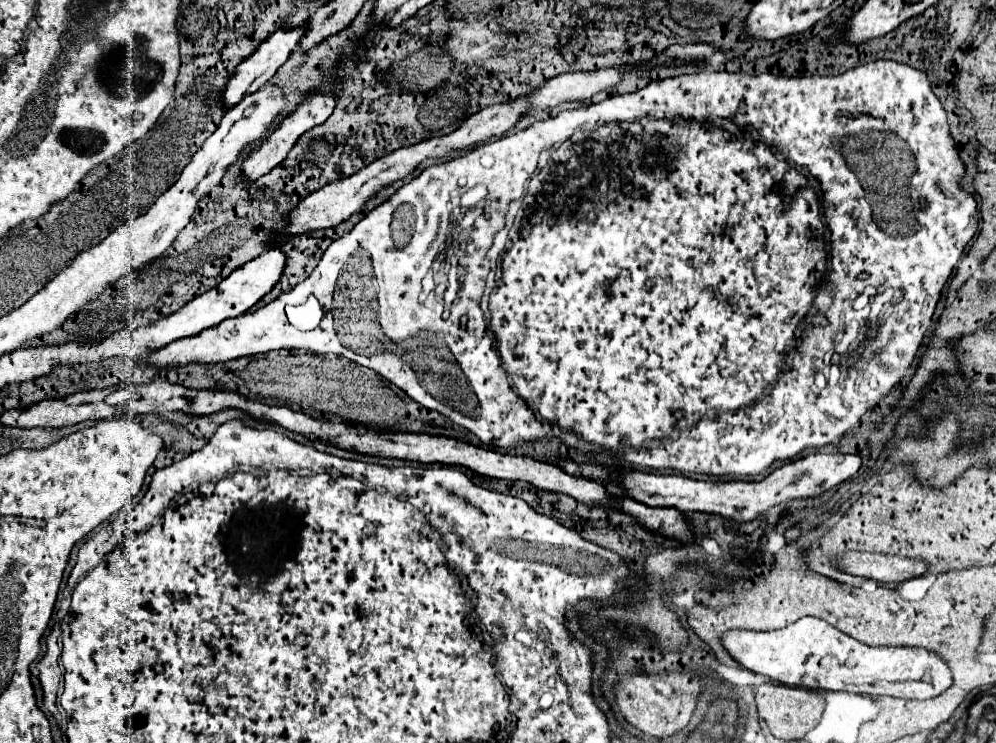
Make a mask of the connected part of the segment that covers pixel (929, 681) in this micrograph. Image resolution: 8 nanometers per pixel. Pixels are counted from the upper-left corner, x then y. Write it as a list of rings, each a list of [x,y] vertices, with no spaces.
[[[803,617],[777,631],[731,629],[721,635],[721,645],[745,669],[789,687],[931,699],[953,685],[953,673],[941,655],[919,647],[871,647],[817,617]]]

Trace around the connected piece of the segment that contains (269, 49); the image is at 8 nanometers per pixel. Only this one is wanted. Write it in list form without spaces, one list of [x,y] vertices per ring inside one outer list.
[[[307,27],[293,29],[293,33],[285,33],[285,29],[277,29],[269,39],[265,39],[265,41],[255,49],[253,55],[249,55],[247,59],[243,59],[243,61],[237,65],[235,73],[229,77],[229,81],[227,81],[227,85],[225,85],[225,89],[223,89],[223,93],[221,93],[223,109],[227,111],[227,109],[231,109],[233,105],[237,105],[243,97],[247,97],[249,93],[259,91],[259,89],[275,75],[275,71],[287,61],[289,53],[297,47],[297,41],[303,37],[305,29],[307,29]]]

